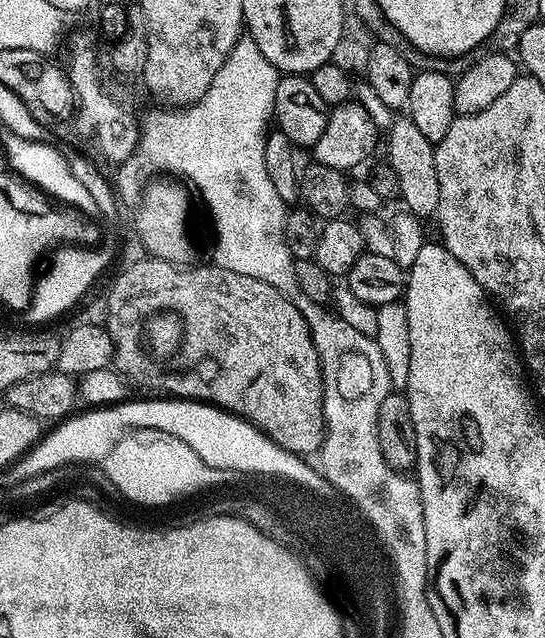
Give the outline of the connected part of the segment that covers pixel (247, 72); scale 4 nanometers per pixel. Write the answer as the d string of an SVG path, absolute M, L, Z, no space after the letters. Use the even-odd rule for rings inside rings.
M248 34L242 35L240 39L237 39L229 53L225 55L223 66L219 66L215 78L211 78L211 86L207 86L207 94L203 94L198 100L194 100L188 105L193 112L189 111L189 116L165 116L165 124L161 124L161 128L157 128L157 132L165 132L165 136L161 136L161 140L165 140L165 148L153 148L153 152L169 152L169 164L173 164L169 172L172 172L174 168L185 168L181 176L194 189L197 187L201 191L201 196L205 199L210 214L213 215L213 228L217 231L217 245L213 248L213 256L217 259L214 260L216 267L223 270L235 270L235 274L247 274L247 278L259 278L259 282L267 282L267 286L275 286L275 290L290 297L294 306L303 314L309 327L309 333L313 335L315 350L321 363L321 386L325 390L325 434L331 434L331 444L333 444L337 432L341 432L339 428L345 426L351 432L359 430L359 438L355 438L355 440L359 444L361 454L359 456L347 454L347 460L351 460L353 470L357 468L353 472L357 476L351 478L350 497L363 504L371 512L371 517L373 514L405 512L403 518L407 518L409 526L417 526L418 506L413 508L415 510L413 516L409 514L409 510L391 508L395 504L401 504L401 508L403 508L407 502L397 500L389 492L385 474L375 474L377 470L379 472L391 471L387 470L385 459L379 450L379 442L375 442L377 434L371 434L371 432L377 432L379 402L383 402L383 398L387 398L387 394L391 391L387 362L383 362L383 350L379 350L374 337L359 334L359 330L353 329L348 322L343 322L343 318L337 315L336 311L311 302L302 292L297 290L297 279L293 269L295 261L291 250L287 250L287 242L285 241L287 206L279 198L275 186L271 186L271 178L267 178L267 162L265 161L265 137L270 131L273 120L275 86L278 79L277 68L271 62L267 62L263 50L259 50L253 37ZM377 480L383 480L383 486L385 486L383 490L387 490L385 498L381 502L381 508L373 508L377 504L367 502L365 500L367 496L363 496L363 494L377 490L375 488Z

